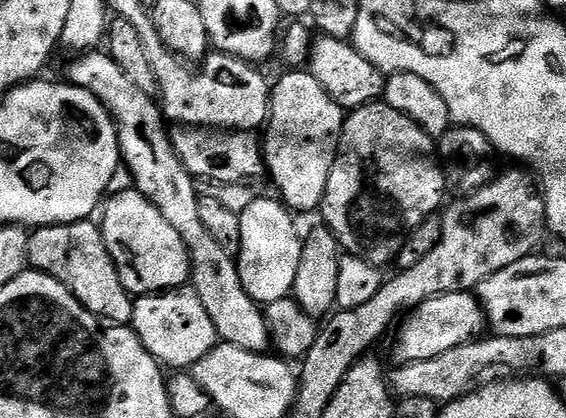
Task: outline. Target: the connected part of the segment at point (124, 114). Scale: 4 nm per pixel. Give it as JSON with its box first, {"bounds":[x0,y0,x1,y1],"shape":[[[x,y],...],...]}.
{"bounds":[67,51,270,353],"shape":[[[89,51],[71,59],[67,80],[90,91],[116,122],[120,155],[132,173],[136,192],[158,207],[162,219],[178,231],[182,243],[188,248],[190,285],[196,290],[198,299],[202,299],[202,307],[206,307],[206,315],[210,315],[214,323],[217,338],[225,345],[242,347],[251,353],[264,353],[270,345],[265,310],[242,287],[237,262],[218,247],[218,242],[202,224],[202,218],[198,216],[200,197],[196,181],[174,151],[170,129],[159,104],[146,91],[138,91],[107,52]]]}

